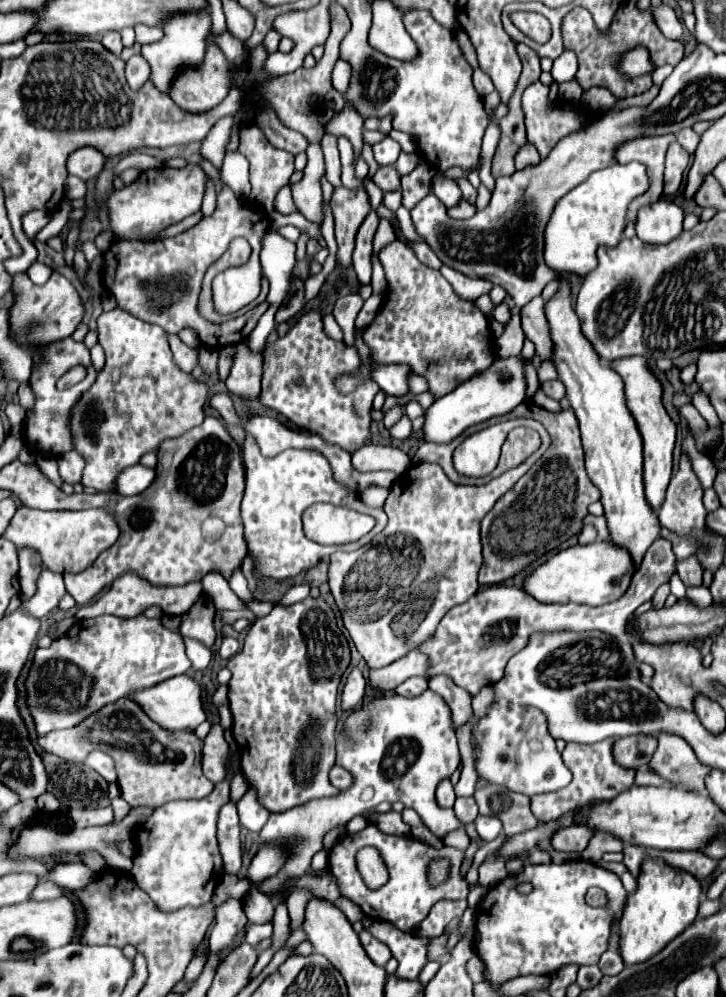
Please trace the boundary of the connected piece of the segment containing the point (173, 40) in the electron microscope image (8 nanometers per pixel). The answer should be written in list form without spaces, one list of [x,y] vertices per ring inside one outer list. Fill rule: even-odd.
[[[207,6],[207,8],[203,8],[203,12],[187,12],[187,16],[171,16],[171,20],[167,20],[167,24],[161,24],[161,28],[163,28],[165,36],[159,42],[145,44],[141,48],[141,54],[151,66],[149,80],[157,88],[161,88],[161,92],[169,94],[173,78],[179,76],[179,72],[183,72],[183,68],[197,68],[203,62],[203,56],[207,50],[207,36],[211,32],[211,10]]]

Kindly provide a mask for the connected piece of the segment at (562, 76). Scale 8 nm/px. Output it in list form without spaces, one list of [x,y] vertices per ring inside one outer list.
[[[565,50],[563,56],[559,56],[559,60],[553,60],[553,68],[551,74],[555,78],[555,82],[567,82],[571,78],[575,78],[577,72],[577,56],[571,50]]]

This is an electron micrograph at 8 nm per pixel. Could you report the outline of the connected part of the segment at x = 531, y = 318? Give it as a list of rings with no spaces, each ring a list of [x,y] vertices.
[[[533,298],[523,308],[521,310],[521,320],[523,320],[525,338],[535,344],[535,354],[541,360],[551,360],[553,344],[551,344],[551,334],[549,334],[549,324],[547,324],[547,316],[545,316],[543,298]]]

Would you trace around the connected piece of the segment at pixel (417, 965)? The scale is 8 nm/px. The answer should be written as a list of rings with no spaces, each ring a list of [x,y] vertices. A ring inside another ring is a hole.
[[[373,920],[369,926],[369,932],[389,946],[391,954],[399,960],[399,968],[395,972],[397,978],[403,980],[417,980],[421,968],[427,962],[427,942],[429,938],[413,936],[409,932],[403,932],[395,928],[393,924]]]

